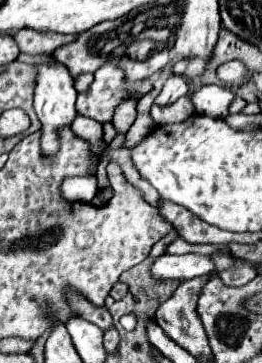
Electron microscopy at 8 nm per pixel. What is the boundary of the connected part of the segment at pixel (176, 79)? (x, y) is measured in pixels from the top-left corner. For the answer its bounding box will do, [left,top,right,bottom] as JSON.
[154,75,188,107]

